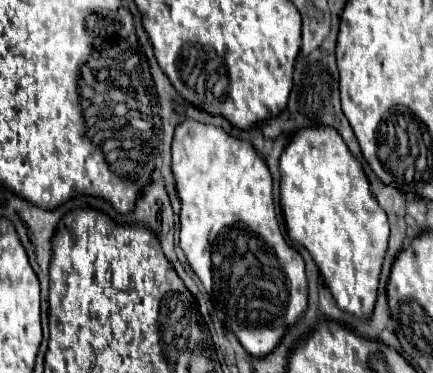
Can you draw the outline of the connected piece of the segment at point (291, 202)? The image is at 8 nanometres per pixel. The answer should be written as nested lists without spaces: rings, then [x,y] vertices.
[[[307,128],[299,134],[295,134],[291,138],[291,144],[285,148],[283,156],[281,156],[281,208],[283,208],[283,216],[285,216],[285,228],[287,228],[287,236],[293,240],[293,242],[299,242],[303,244],[311,258],[315,260],[323,280],[325,280],[325,286],[331,290],[335,302],[339,304],[339,308],[343,312],[349,312],[361,320],[369,320],[369,316],[373,314],[373,308],[375,308],[375,302],[377,302],[377,286],[379,286],[379,274],[381,274],[381,266],[383,266],[383,258],[385,258],[385,252],[387,252],[387,242],[389,242],[389,222],[387,222],[387,214],[379,208],[379,204],[375,204],[375,198],[371,196],[371,190],[369,190],[369,184],[367,184],[367,176],[363,172],[363,166],[355,160],[355,156],[349,152],[347,144],[343,142],[343,138],[333,130],[333,128]]]

